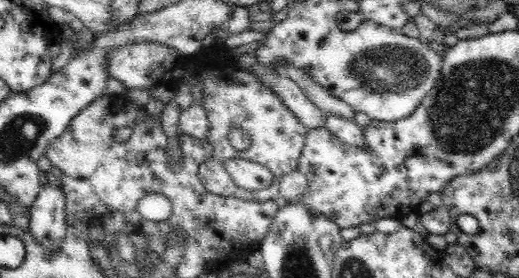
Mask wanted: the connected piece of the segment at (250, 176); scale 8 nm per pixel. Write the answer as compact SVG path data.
M240 157L223 160L223 169L229 174L234 186L242 190L265 189L273 179L267 168Z

